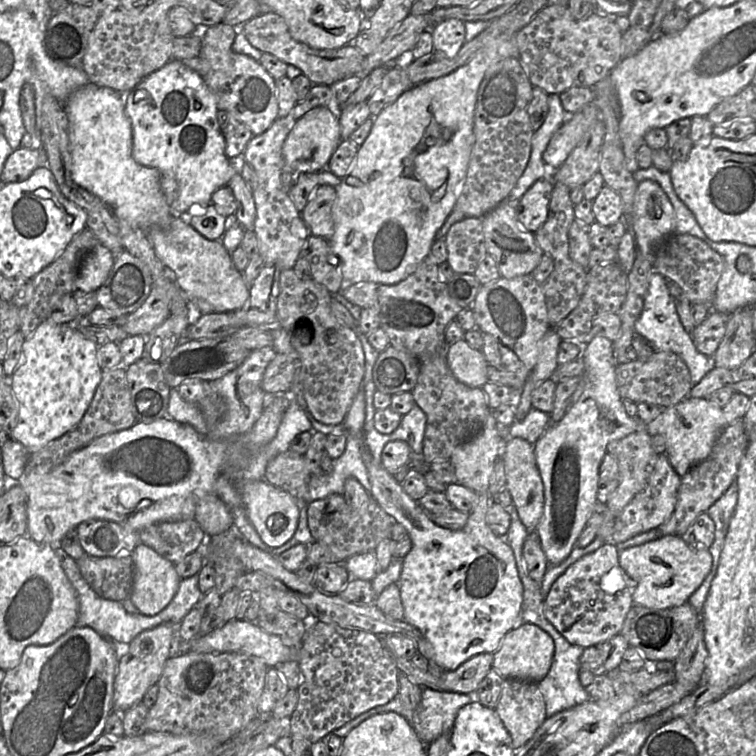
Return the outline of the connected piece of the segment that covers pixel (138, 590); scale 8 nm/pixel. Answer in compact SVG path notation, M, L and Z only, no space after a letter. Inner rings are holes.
M139 542L132 559L134 581L129 597L141 614L156 615L170 603L181 578L174 563Z

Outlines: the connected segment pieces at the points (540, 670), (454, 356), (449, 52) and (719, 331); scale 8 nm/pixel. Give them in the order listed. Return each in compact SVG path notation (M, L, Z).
M523 623L512 628L501 639L499 647L493 653L493 668L504 679L532 681L538 684L551 668L554 649L554 641L548 633L534 624Z
M465 340L447 347L447 364L453 376L468 387L482 388L488 382L486 358Z
M452 18L444 20L431 28L434 52L453 59L465 43L465 23Z
M712 310L704 321L696 326L691 339L696 349L707 357L713 357L722 341L729 314Z

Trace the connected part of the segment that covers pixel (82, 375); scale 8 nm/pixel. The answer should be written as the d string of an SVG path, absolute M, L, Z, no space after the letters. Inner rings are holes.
M50 318L41 323L22 346L19 365L13 372L10 385L17 403L16 425L11 438L23 444L30 452L37 452L49 442L63 436L80 422L87 411L102 378L97 362L98 345L86 338L71 324L58 324Z

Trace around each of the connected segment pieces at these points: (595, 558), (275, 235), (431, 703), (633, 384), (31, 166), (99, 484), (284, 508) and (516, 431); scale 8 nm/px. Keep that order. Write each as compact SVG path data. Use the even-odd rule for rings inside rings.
M603 543L594 552L582 556L571 564L552 584L544 599L543 613L547 621L572 645L583 648L597 646L620 633L627 613L633 605L632 595L636 583L621 569L619 550Z
M290 116L278 117L264 133L250 139L242 154L243 160L250 164L258 179L252 195L256 208L253 231L258 240L259 255L266 265L276 265L280 270L294 269L301 249L311 234L302 212L296 209L289 193L283 191L280 180L285 165L282 146L294 123Z
M422 687L421 701L416 709L413 710L407 708L400 700L400 696L398 696L397 694L388 703L376 706L367 710L366 712L361 713L354 719L344 724L342 727L332 731L332 733L344 738L353 728L355 728L371 716L393 711L402 715L410 723L410 725L413 727L418 737L424 744L430 744L439 736L445 733L450 733L453 728L458 711L463 706L472 702L477 702L477 692L475 691L469 693L446 692L441 690L434 690L429 687Z
M657 351L646 361L635 360L616 366L616 385L622 399L646 402L661 408L676 405L689 397L693 385L685 362L674 352Z
M20 147L7 158L1 174L1 182L8 184L25 181L41 166L48 166L47 156L43 148Z
M163 417L149 423L135 422L128 429L96 438L87 446L70 454L62 464L54 467L47 473L26 471L25 466L25 471L17 480L17 483L23 488L27 496L27 536L38 543L58 544L68 531L75 529L79 524L90 519L113 521L136 532L159 522L194 519L197 501L206 494L214 493L214 486L218 477L227 468L227 453L229 445L233 442L233 440L213 440L207 438L189 424L182 424L168 417ZM124 486L133 486L136 494L139 495L139 503L135 508L125 508L118 502L118 492Z
M265 480L247 481L237 485L249 520L268 548L278 548L290 540L296 531L300 514L295 499L288 492Z
M531 408L527 416L521 420L515 420L509 427L497 423L497 430L503 440L521 438L535 444L550 425L549 414Z

